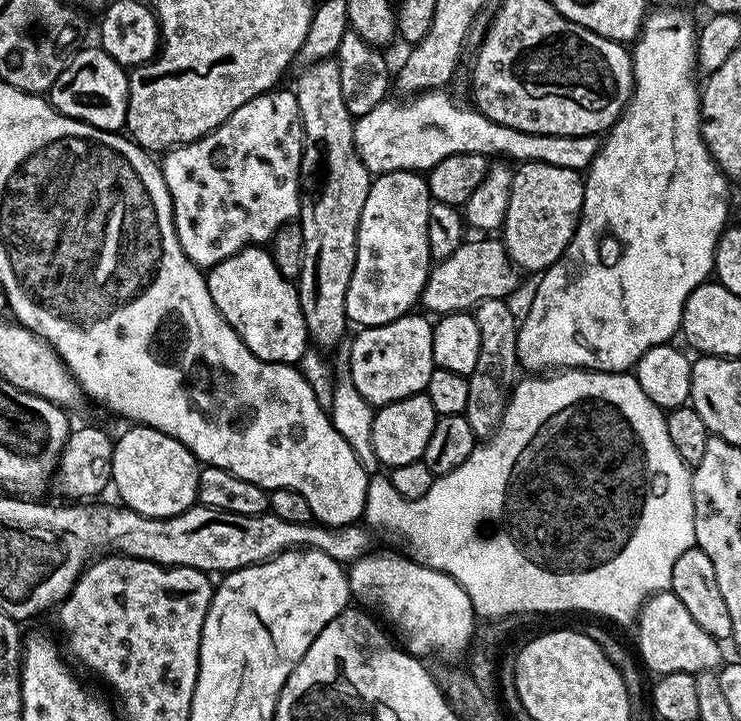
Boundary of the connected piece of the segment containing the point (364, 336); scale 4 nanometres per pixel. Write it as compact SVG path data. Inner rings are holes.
M412 312L400 316L394 322L383 324L380 327L359 329L356 338L349 343L351 350L351 381L357 387L359 394L374 408L400 401L404 397L421 395L428 387L430 374L433 373L433 323L418 313Z

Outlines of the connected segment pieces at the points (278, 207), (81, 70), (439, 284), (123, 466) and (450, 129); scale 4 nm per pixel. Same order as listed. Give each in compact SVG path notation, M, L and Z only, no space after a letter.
M269 90L261 94L261 96L255 96L250 102L238 106L238 110L234 110L234 114L230 114L230 118L226 118L226 122L222 122L213 132L208 132L201 140L195 140L189 144L181 144L179 148L173 148L163 153L162 159L159 161L159 166L166 182L166 190L170 190L178 242L182 246L186 258L190 262L197 264L201 270L213 268L215 264L230 258L230 254L238 254L238 250L243 248L267 245L271 241L272 235L283 224L293 223L300 215L300 205L302 203L302 195L300 196L300 159L304 156L304 148L306 149L304 122L300 119L298 98L295 91L280 91Z
M84 46L73 53L66 67L63 68L62 74L55 80L54 86L49 89L48 98L52 107L68 117L86 121L88 125L92 125L96 129L119 131L128 122L128 72L125 65L119 64L116 59L106 54L103 48Z
M496 238L465 239L450 258L435 261L428 273L422 304L435 314L468 312L483 300L503 300L520 284L521 269L513 264L503 243Z
M128 426L112 445L111 487L120 495L119 503L150 518L177 516L197 503L196 487L201 465L182 442L157 428Z
M429 90L411 98L386 98L370 114L354 120L354 146L358 158L373 174L381 172L427 173L442 158L454 154L482 154L489 158L507 158L515 162L546 162L546 166L562 166L583 173L600 152L599 135L530 134L502 126L471 107L459 108L444 90Z

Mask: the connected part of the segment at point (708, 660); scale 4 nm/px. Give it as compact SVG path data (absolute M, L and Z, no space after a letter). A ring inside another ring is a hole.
M671 590L658 592L645 600L644 605L640 607L634 631L636 631L636 640L640 643L638 656L647 671L649 668L650 671L656 672L655 674L665 676L675 672L699 674L721 667L721 641L706 634L706 630L702 630L702 626L698 626L694 618L690 618L690 610L686 610L686 606L678 602L678 598Z

